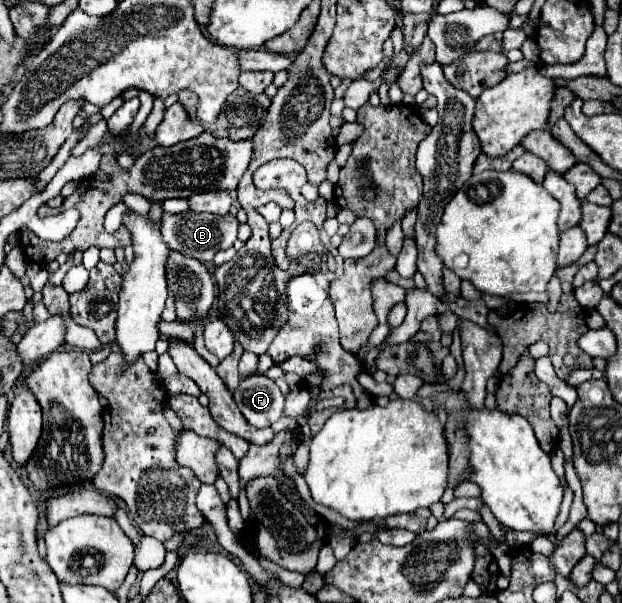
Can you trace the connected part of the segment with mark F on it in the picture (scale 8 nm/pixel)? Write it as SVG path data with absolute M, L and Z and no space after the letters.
M267 375L243 377L233 391L233 399L243 417L257 429L273 425L283 413L283 393Z

